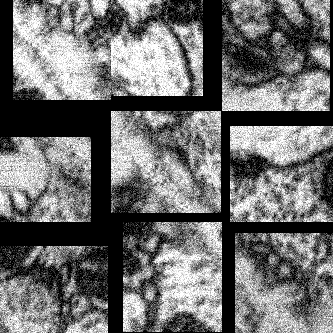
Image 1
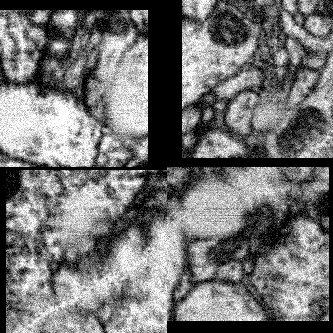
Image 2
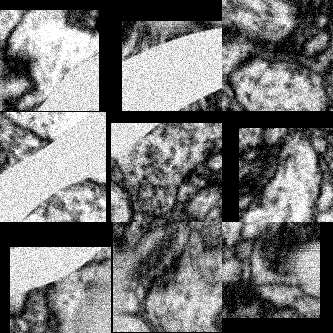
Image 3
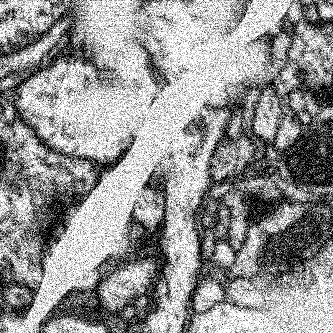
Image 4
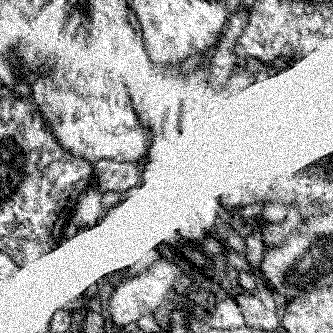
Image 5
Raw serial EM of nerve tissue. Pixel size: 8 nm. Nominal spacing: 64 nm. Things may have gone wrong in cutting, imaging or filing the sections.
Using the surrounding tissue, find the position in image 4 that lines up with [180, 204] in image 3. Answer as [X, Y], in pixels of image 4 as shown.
[72, 296]

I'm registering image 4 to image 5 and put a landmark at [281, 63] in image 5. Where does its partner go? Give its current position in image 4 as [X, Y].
[325, 102]

